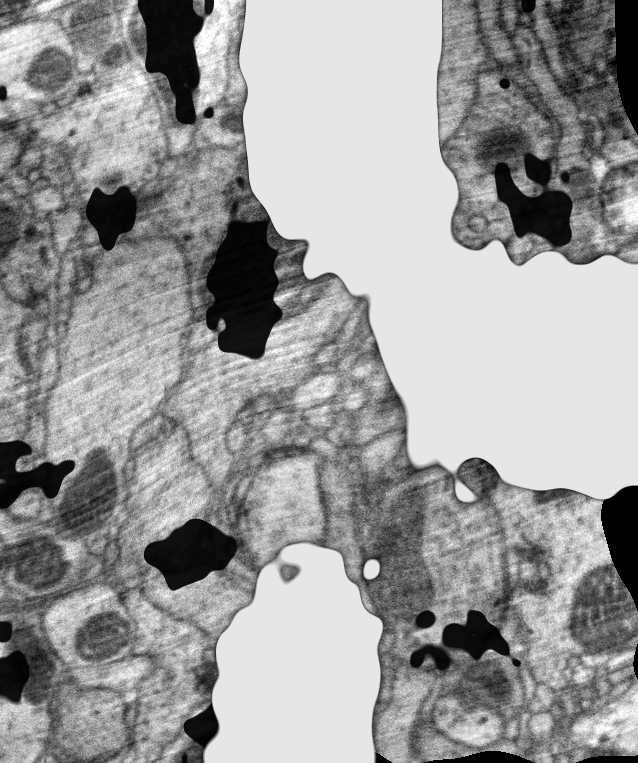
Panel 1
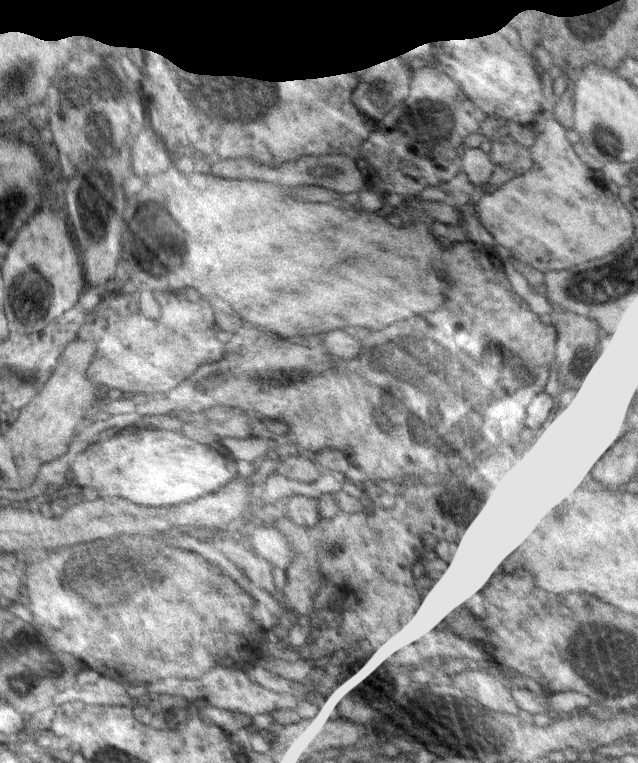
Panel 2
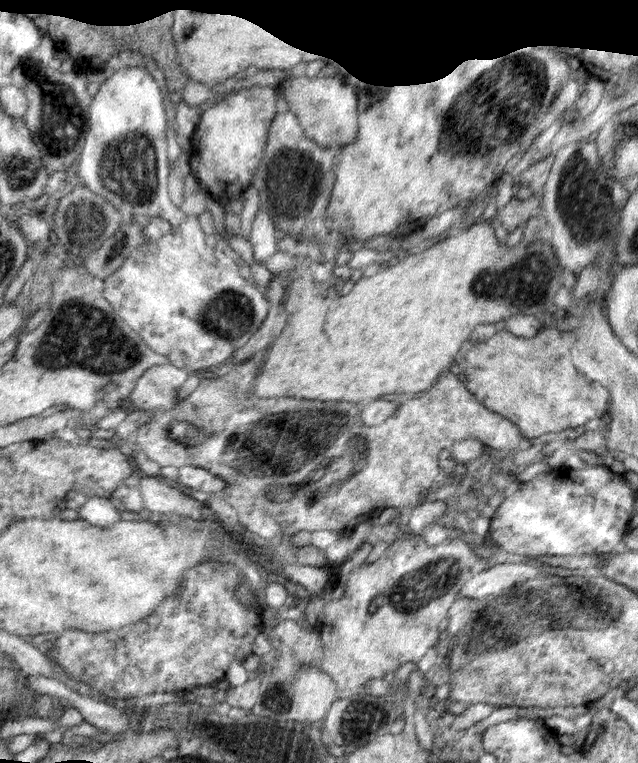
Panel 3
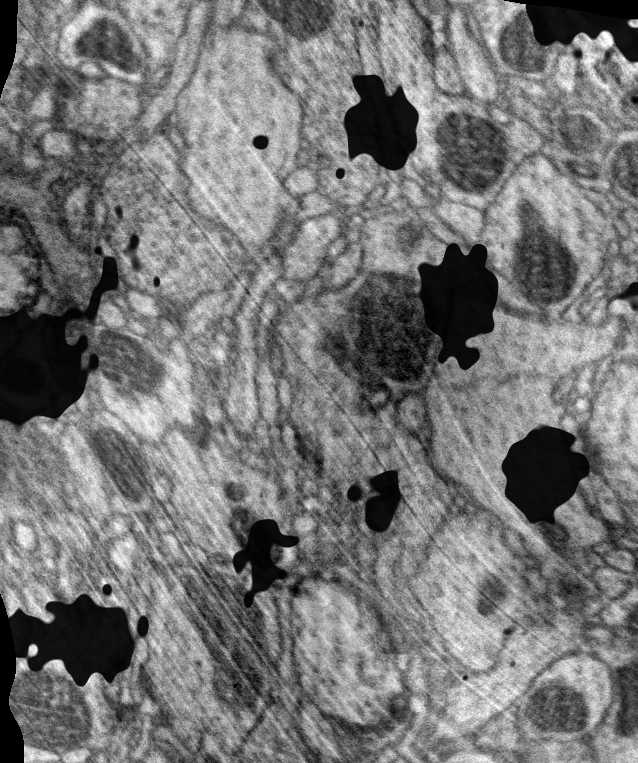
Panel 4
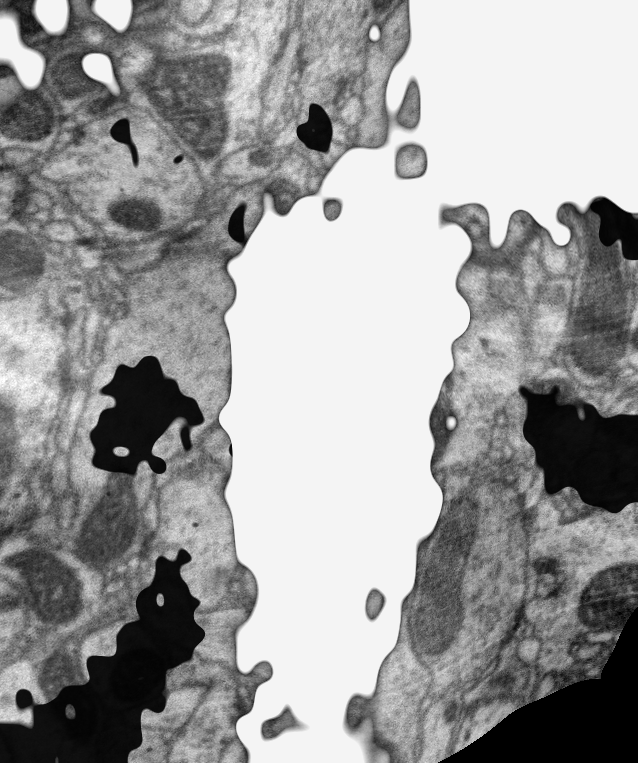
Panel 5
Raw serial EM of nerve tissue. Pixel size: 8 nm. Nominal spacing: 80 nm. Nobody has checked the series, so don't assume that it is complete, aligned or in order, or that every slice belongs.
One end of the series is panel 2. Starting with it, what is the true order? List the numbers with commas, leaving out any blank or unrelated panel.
2, 1, 5, 3, 4

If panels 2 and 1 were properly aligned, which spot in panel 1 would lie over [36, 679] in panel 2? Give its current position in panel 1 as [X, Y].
[505, 686]

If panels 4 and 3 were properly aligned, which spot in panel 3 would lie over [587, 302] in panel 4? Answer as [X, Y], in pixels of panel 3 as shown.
[260, 277]

